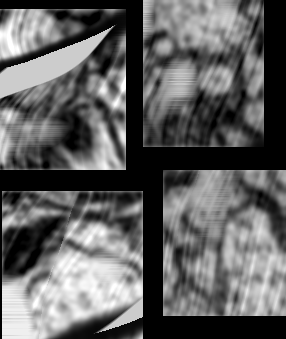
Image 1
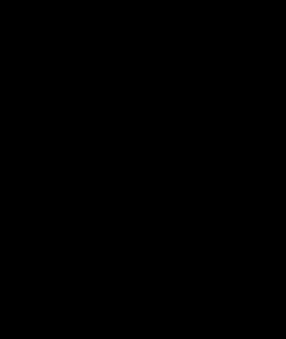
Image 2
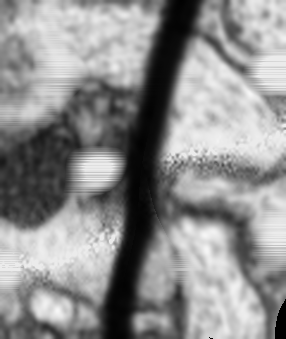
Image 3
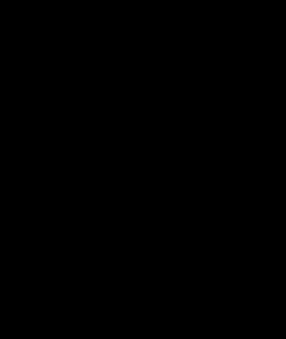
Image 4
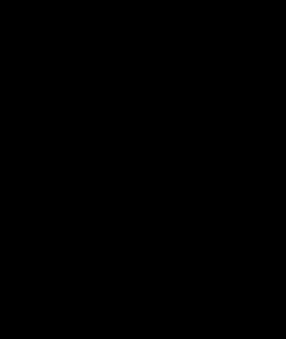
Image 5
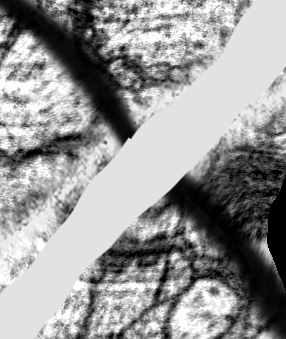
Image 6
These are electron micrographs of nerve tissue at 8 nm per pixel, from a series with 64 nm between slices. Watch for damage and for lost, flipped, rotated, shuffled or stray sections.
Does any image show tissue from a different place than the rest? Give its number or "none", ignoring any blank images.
none

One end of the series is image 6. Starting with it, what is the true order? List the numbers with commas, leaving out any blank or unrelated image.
6, 3, 1

